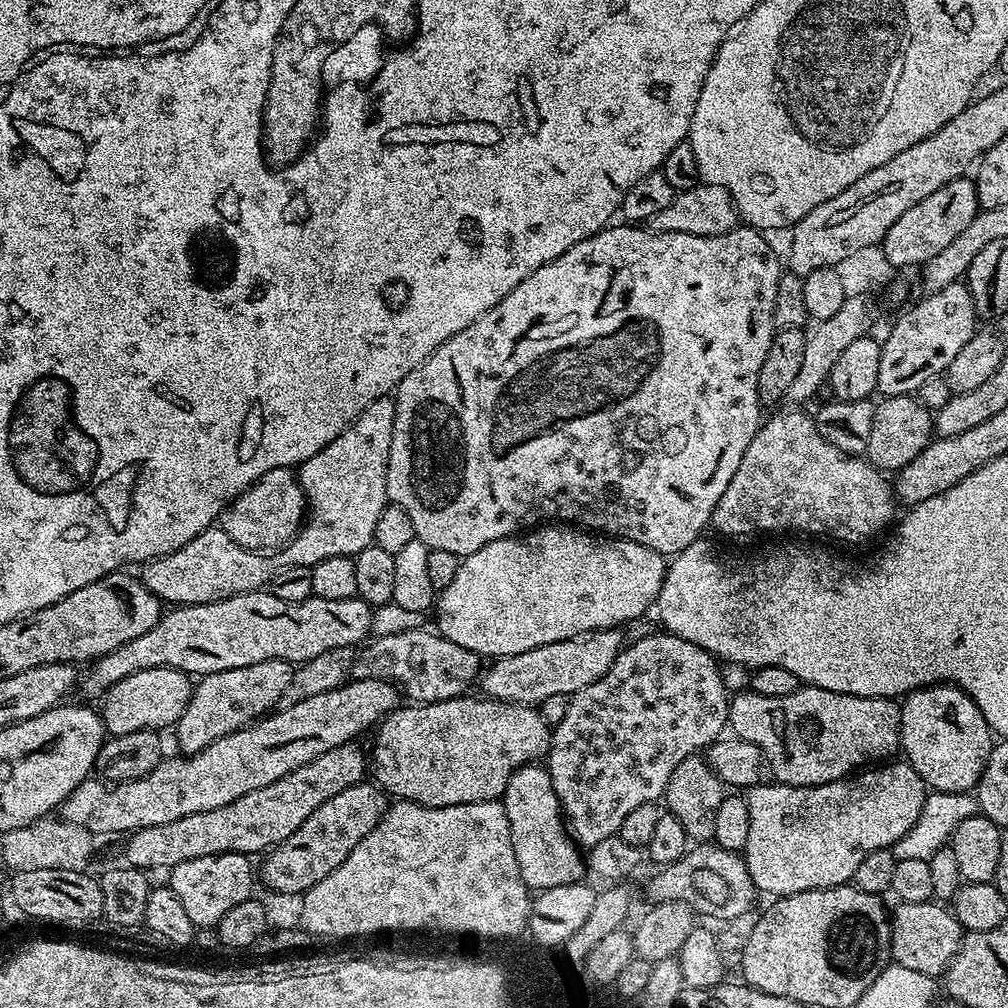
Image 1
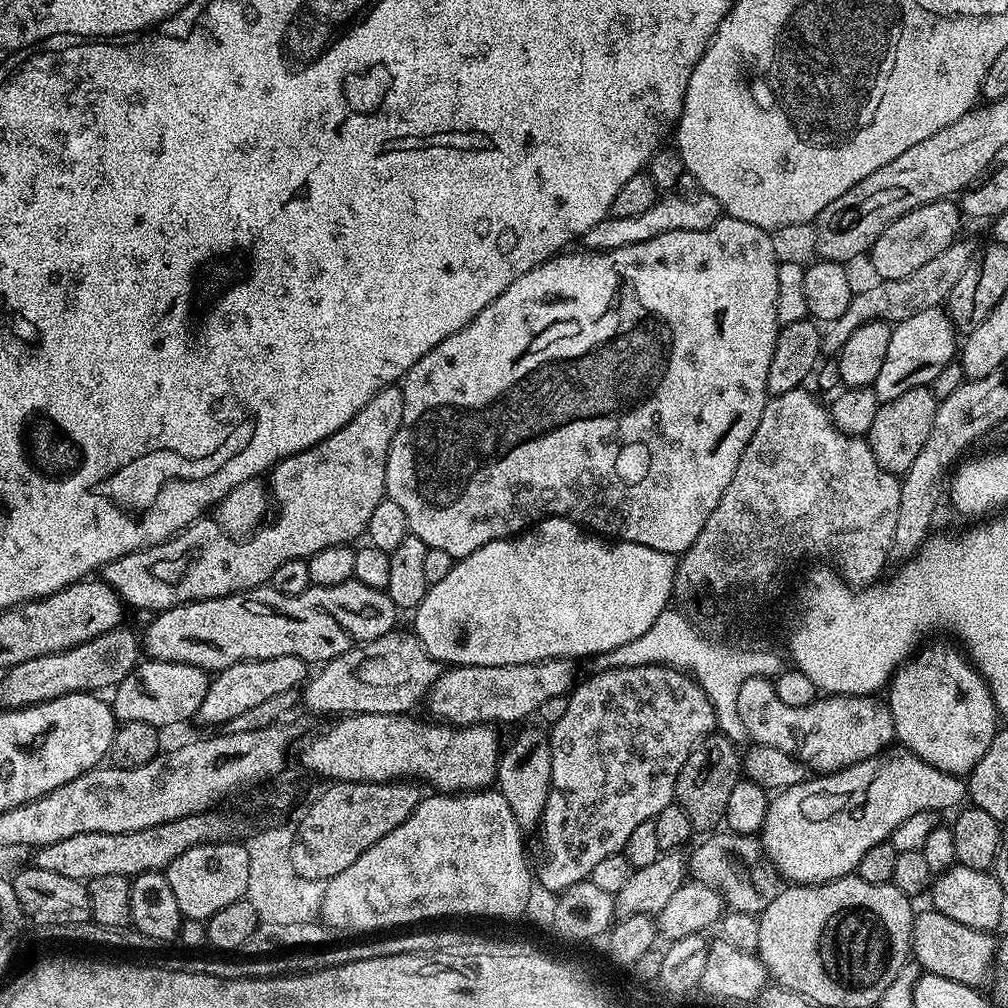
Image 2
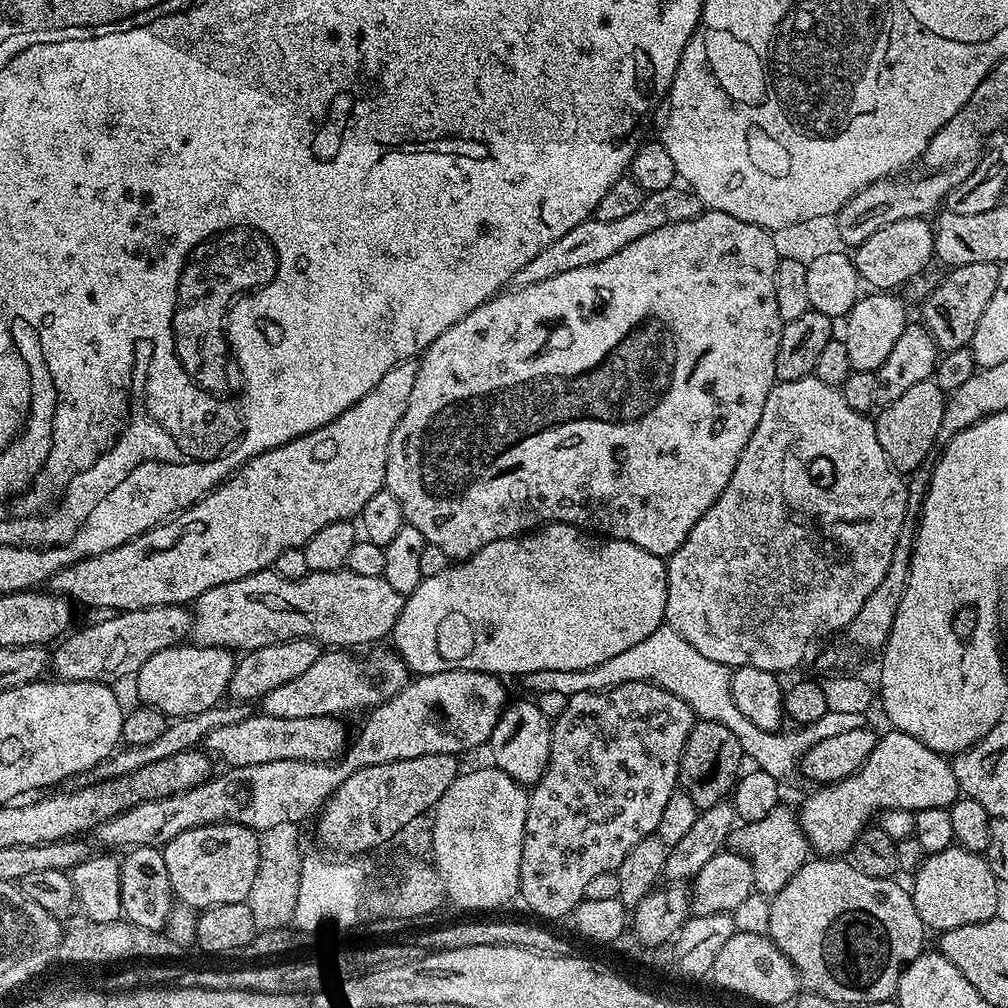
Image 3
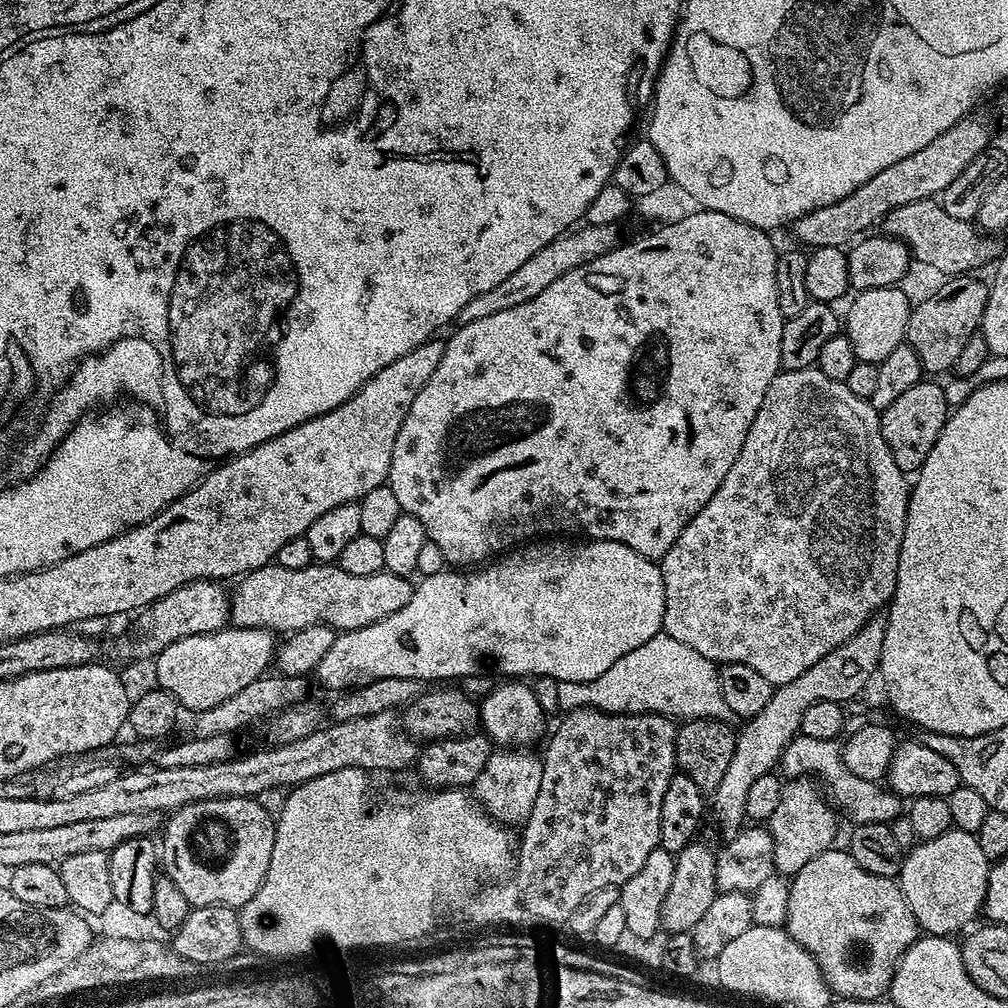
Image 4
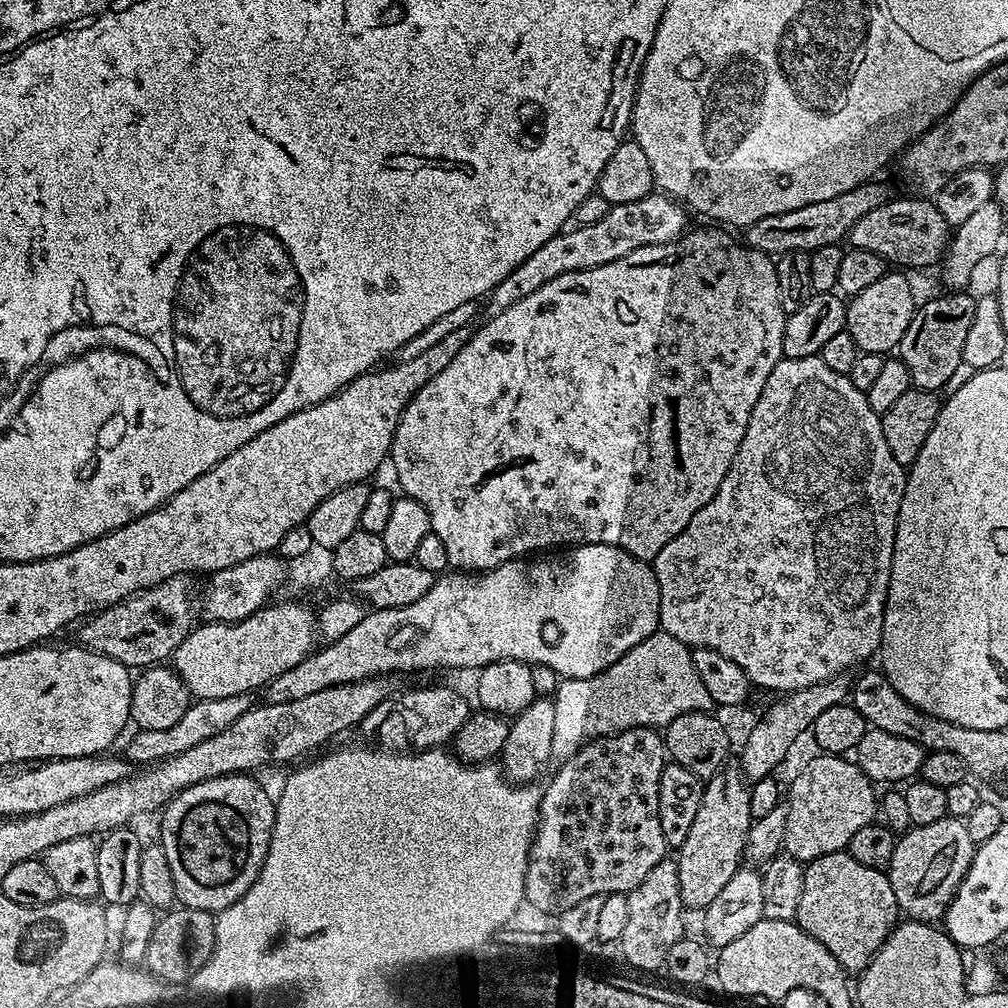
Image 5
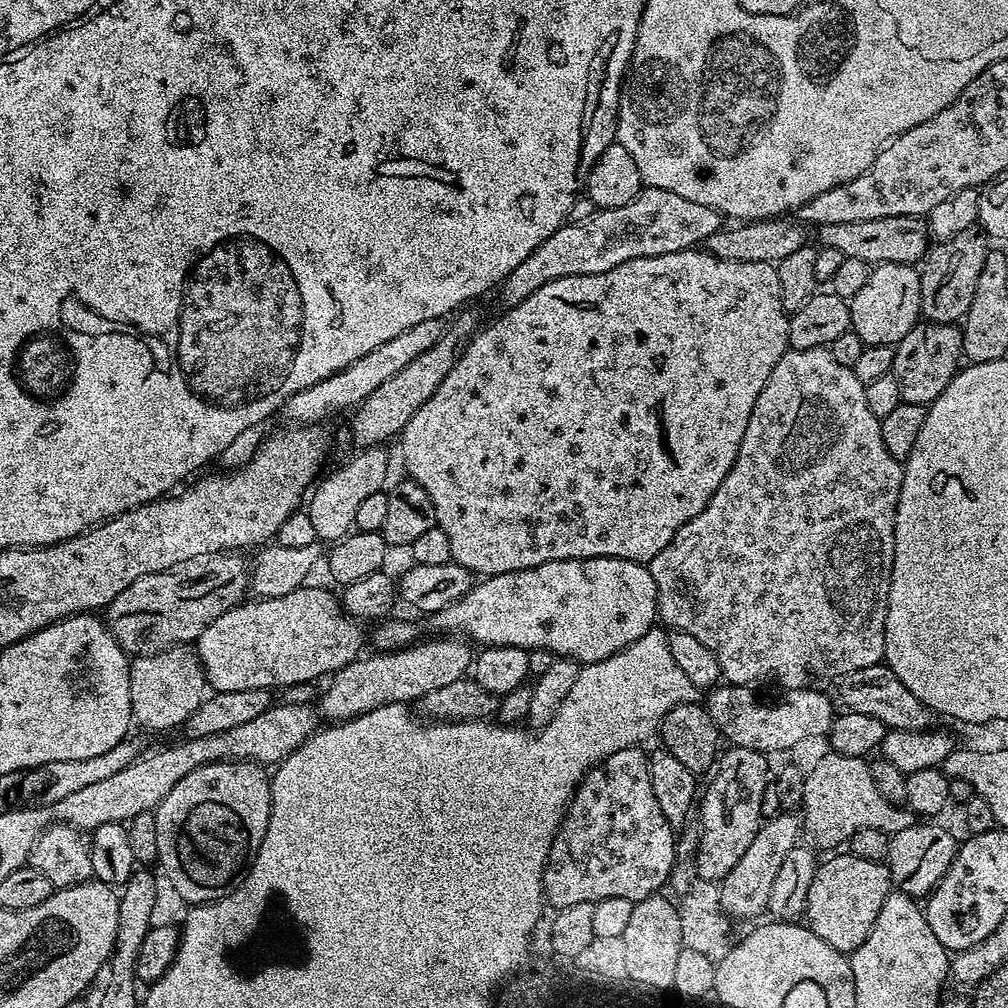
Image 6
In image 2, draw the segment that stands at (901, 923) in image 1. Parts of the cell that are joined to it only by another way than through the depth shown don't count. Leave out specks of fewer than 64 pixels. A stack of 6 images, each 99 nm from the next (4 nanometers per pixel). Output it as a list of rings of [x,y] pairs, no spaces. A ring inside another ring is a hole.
[[[935,910],[917,911],[912,921],[912,956],[924,972],[962,982],[966,986],[979,989],[980,984],[989,983],[996,962],[997,941],[992,932],[974,930],[946,918],[946,914]]]

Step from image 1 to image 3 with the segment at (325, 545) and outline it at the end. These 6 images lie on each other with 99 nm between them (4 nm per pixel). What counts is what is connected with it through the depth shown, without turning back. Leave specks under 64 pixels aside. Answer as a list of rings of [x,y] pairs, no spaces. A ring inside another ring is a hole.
[[[415,359],[395,364],[382,374],[370,394],[362,394],[362,398],[358,398],[350,410],[342,410],[334,422],[326,422],[326,426],[310,434],[302,434],[282,446],[250,457],[224,483],[216,485],[197,504],[176,513],[171,520],[165,520],[122,546],[114,546],[114,550],[87,556],[58,570],[52,575],[51,591],[67,596],[77,605],[108,608],[104,610],[113,613],[167,604],[188,606],[206,594],[206,590],[214,590],[214,586],[226,586],[226,582],[238,582],[238,578],[271,569],[282,550],[303,548],[322,526],[359,517],[362,506],[384,487],[390,438],[398,422],[402,422],[402,414],[406,414],[414,378],[418,378],[416,366]]]

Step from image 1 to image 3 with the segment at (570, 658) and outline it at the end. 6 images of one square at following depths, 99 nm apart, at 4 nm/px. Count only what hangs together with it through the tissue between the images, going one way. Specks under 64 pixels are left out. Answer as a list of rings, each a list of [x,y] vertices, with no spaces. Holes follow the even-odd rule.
[[[446,670],[442,674],[416,676],[409,679],[398,694],[394,694],[385,704],[375,708],[375,715],[384,716],[384,720],[372,720],[363,726],[360,734],[349,743],[347,749],[339,757],[337,764],[307,763],[298,759],[278,759],[258,766],[242,766],[228,768],[224,774],[215,775],[198,787],[184,792],[172,793],[166,798],[144,800],[135,804],[130,810],[120,812],[112,819],[95,829],[102,843],[108,846],[159,847],[162,848],[182,834],[186,829],[194,829],[198,825],[215,823],[234,823],[244,825],[257,833],[262,833],[283,822],[300,824],[310,814],[315,815],[332,795],[334,789],[350,778],[351,774],[366,766],[389,764],[406,758],[422,758],[426,754],[446,754],[459,757],[460,752],[468,752],[471,748],[480,748],[489,743],[492,731],[498,718],[504,713],[510,697],[504,689],[505,681],[499,676],[491,676],[485,672],[470,670]]]

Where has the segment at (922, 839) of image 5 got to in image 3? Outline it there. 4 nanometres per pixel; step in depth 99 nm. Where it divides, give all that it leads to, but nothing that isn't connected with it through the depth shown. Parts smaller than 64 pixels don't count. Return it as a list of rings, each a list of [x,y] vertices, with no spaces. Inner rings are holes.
[[[959,846],[933,852],[914,873],[913,880],[916,881],[910,884],[912,901],[925,929],[936,928],[937,933],[942,933],[958,926],[986,922],[993,919],[998,910],[999,883],[981,853]]]

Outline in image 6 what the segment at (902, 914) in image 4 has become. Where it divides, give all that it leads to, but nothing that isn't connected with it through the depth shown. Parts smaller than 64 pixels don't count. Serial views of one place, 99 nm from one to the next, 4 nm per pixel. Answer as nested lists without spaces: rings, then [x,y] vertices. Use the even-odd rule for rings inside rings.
[[[832,854],[828,861],[817,863],[816,873],[814,874],[814,882],[810,882],[810,894],[806,898],[806,910],[804,916],[806,917],[807,927],[812,929],[814,934],[818,934],[818,938],[822,938],[822,942],[826,942],[834,950],[850,954],[858,946],[862,946],[862,942],[866,942],[866,938],[870,934],[870,930],[874,926],[874,922],[878,918],[878,910],[882,910],[882,902],[886,902],[888,893],[893,891],[894,885],[892,877],[888,875],[888,865],[884,862],[870,862],[866,858],[858,858],[851,854],[843,854],[844,856],[836,856],[840,854]]]

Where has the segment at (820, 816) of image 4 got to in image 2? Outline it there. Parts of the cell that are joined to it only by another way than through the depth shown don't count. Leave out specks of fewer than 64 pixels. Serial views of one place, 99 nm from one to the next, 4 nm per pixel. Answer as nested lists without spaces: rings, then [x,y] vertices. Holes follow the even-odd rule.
[[[716,830],[705,836],[708,837],[693,850],[692,856],[690,852],[687,857],[691,879],[718,888],[729,909],[753,914],[764,912],[776,897],[778,873],[771,860],[764,855],[759,839],[727,830]]]

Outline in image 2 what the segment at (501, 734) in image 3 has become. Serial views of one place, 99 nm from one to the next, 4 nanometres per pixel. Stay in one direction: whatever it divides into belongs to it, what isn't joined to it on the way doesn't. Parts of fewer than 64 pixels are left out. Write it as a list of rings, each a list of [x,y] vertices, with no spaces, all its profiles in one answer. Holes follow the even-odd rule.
[[[543,727],[540,728],[524,728],[509,744],[507,741],[503,745],[500,760],[496,764],[495,787],[502,794],[502,798],[506,798],[507,804],[510,805],[510,810],[514,810],[514,818],[520,824],[521,829],[524,830],[528,830],[528,828],[535,829],[539,825],[540,815],[548,797],[548,785],[550,784],[549,733]]]

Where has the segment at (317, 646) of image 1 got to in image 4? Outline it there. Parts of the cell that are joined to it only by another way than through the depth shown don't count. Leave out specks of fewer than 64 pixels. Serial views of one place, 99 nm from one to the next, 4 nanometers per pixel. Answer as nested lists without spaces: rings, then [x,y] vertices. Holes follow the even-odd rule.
[[[313,562],[302,570],[267,564],[248,573],[230,596],[230,620],[237,628],[267,628],[273,634],[291,634],[306,626],[326,624],[337,633],[370,626],[394,610],[402,610],[412,597],[413,581],[389,572],[346,574],[339,563]]]

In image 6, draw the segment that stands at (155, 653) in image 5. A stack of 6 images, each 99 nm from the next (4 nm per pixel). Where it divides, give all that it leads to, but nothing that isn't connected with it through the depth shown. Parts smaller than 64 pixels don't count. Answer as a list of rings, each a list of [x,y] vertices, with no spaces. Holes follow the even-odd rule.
[[[239,551],[198,554],[198,558],[190,558],[176,568],[138,578],[131,586],[126,586],[126,590],[122,590],[122,594],[118,594],[114,602],[108,604],[106,623],[113,638],[132,658],[148,656],[152,652],[160,652],[163,648],[191,645],[202,634],[202,630],[210,626],[210,622],[222,618],[226,610],[236,607],[245,599],[250,588],[250,564],[240,556],[243,555]]]

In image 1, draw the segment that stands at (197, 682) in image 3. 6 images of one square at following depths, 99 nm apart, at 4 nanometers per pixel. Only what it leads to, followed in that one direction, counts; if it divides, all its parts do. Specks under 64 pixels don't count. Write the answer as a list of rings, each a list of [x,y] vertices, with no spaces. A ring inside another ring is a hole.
[[[173,668],[142,670],[130,674],[130,678],[122,678],[122,682],[118,682],[102,696],[102,700],[105,700],[104,708],[102,707],[105,733],[108,736],[121,736],[147,728],[171,729],[186,710],[192,697],[193,687],[189,673],[179,672]]]

